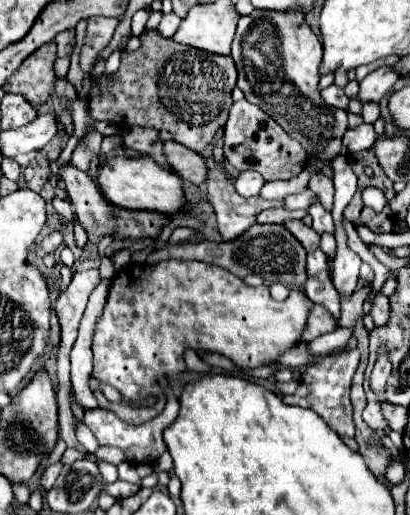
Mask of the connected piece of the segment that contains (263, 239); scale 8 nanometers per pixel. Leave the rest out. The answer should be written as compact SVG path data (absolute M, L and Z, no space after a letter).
M253 224L245 234L241 234L237 240L231 242L187 242L181 246L167 246L161 250L153 250L147 256L147 264L157 264L161 260L201 260L207 264L221 266L229 270L231 274L245 278L249 274L257 274L265 280L265 284L275 284L281 282L287 288L303 288L307 280L307 252L305 248L297 242L297 238L285 230L281 224Z

